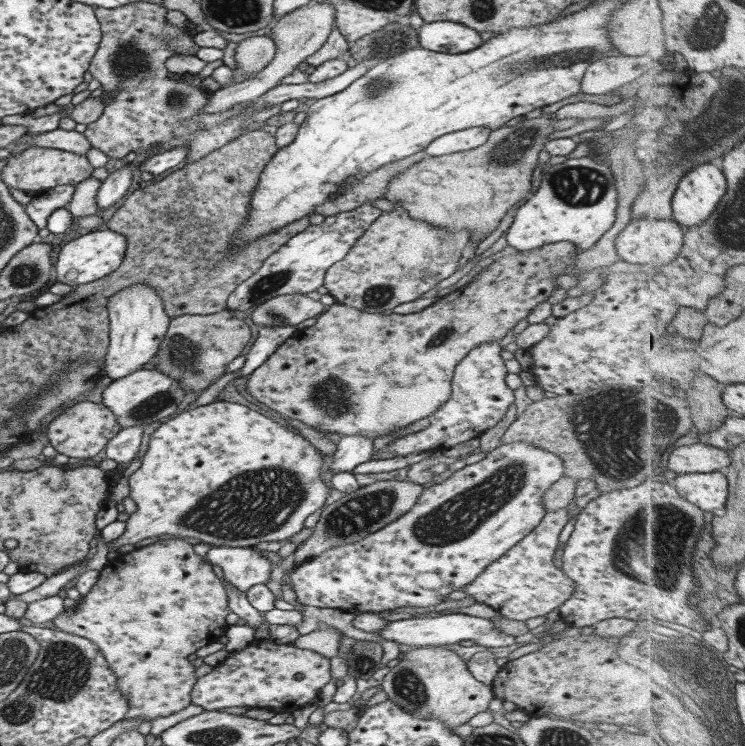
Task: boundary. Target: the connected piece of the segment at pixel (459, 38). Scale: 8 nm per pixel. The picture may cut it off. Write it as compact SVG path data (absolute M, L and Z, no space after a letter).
M457 22L424 23L416 32L421 48L440 53L466 53L481 45L479 33Z

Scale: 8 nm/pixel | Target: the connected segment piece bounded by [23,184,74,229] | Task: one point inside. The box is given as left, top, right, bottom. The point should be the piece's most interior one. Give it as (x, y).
(40, 205)

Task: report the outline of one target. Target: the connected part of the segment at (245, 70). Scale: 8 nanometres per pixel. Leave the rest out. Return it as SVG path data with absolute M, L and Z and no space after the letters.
M251 36L240 40L234 49L233 60L236 69L232 70L232 81L228 86L248 77L246 74L259 72L275 56L275 43L271 37Z

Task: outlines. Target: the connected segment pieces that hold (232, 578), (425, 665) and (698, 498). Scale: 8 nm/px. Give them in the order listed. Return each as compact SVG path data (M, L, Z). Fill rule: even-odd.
M215 546L207 551L205 560L208 563L216 564L223 571L224 580L241 594L244 594L247 589L255 584L265 584L271 571L271 563L257 552L257 549L255 551L255 547Z
M433 645L414 647L398 658L397 664L384 675L380 688L387 699L405 712L425 720L441 720L453 729L467 723L475 714L484 712L494 697L492 686L475 679L465 660L447 648Z
M721 471L669 476L682 498L715 516L723 513L728 505L729 482Z

